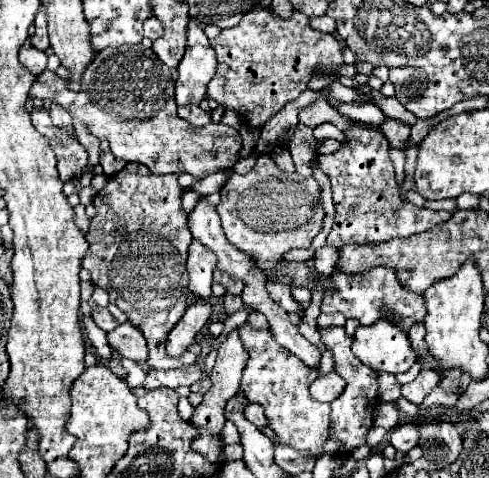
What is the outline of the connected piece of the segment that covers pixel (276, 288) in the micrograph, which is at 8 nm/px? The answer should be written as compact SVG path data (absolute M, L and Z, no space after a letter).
M268 283L268 293L272 297L272 301L276 301L286 313L292 313L300 319L304 319L304 307L292 297L292 289L288 285L282 283Z

